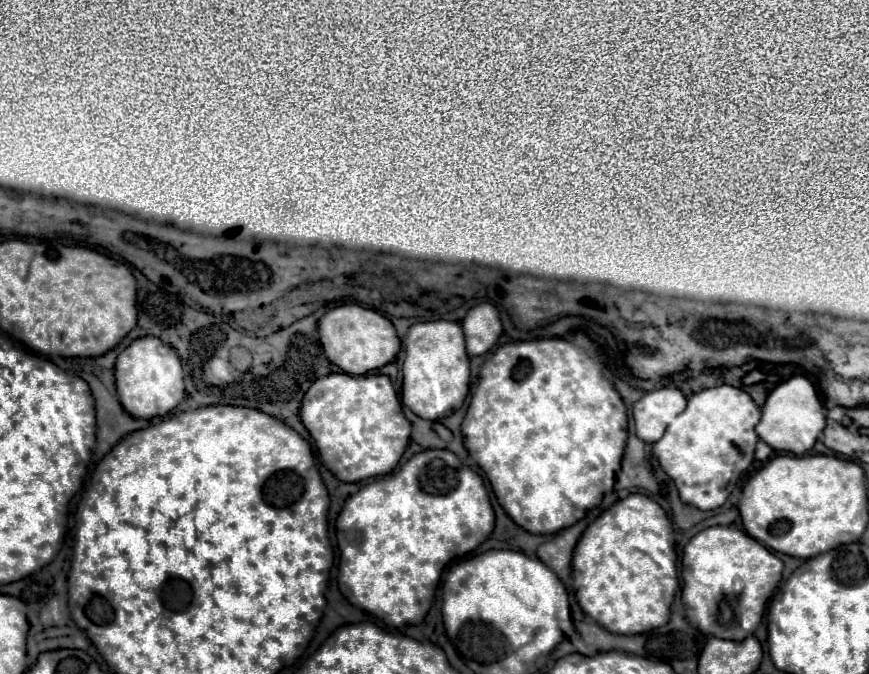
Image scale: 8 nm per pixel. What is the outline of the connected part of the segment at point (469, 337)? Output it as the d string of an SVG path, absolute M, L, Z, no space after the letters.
M480 303L472 307L462 319L462 329L466 335L466 349L470 357L484 355L500 337L502 325L494 305Z

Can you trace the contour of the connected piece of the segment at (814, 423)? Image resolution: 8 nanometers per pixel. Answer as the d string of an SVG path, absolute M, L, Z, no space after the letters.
M796 375L780 383L768 395L762 407L762 417L756 425L756 435L776 451L790 451L794 455L802 455L814 447L824 427L826 427L826 409L818 401L812 383L806 377Z

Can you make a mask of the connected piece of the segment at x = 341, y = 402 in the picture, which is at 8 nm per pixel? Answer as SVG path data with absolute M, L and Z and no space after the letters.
M330 373L326 377L316 379L302 399L300 419L304 427L308 429L308 433L312 435L312 439L316 441L316 447L320 451L324 465L340 481L346 481L346 483L356 483L368 477L390 473L402 459L410 439L410 423L404 417L402 405L396 397L392 381L386 375L352 377L346 373Z

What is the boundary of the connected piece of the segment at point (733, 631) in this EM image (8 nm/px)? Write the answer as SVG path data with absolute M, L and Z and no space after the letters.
M714 525L694 535L684 547L682 579L682 603L686 607L688 621L706 636L743 641L754 633L756 625L767 611L782 579L782 561L744 531L726 525Z

